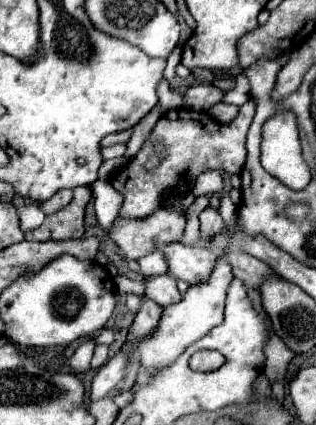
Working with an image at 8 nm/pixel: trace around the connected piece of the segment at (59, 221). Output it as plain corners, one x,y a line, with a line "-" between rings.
88,187
74,189
72,201
54,215
46,215
44,223
28,232
28,241
62,241
62,239
80,239
84,235
84,207
90,201
92,193

